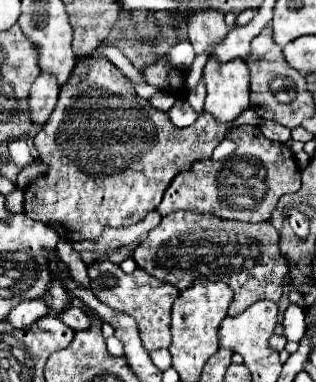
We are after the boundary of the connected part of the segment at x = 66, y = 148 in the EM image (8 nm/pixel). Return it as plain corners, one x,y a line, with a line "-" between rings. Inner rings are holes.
78,57
70,81
60,89
60,99
54,113
50,115
42,131
38,131
38,135
34,137
38,159
48,165
48,173
38,177
24,189
24,213
30,219
44,221
70,243
84,239
94,241
104,233
104,227
126,227
138,223
148,211
156,209
172,177
184,171
184,167
188,169
194,161
208,159
214,151
214,145
224,139
224,133
228,129
240,125
257,126
260,121
261,117
250,107
228,127
214,121
210,113
202,113
194,125
180,129
170,121
168,111
160,111
152,107
150,101
140,99
126,75
106,57

